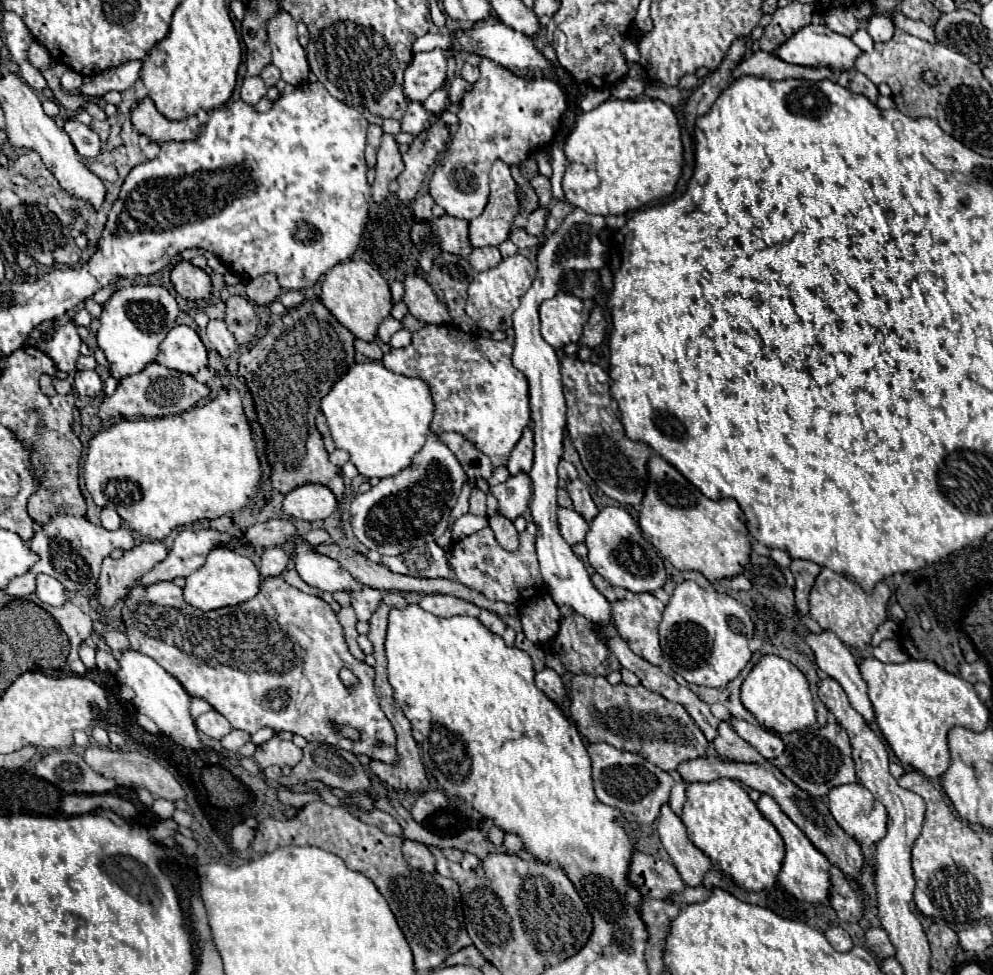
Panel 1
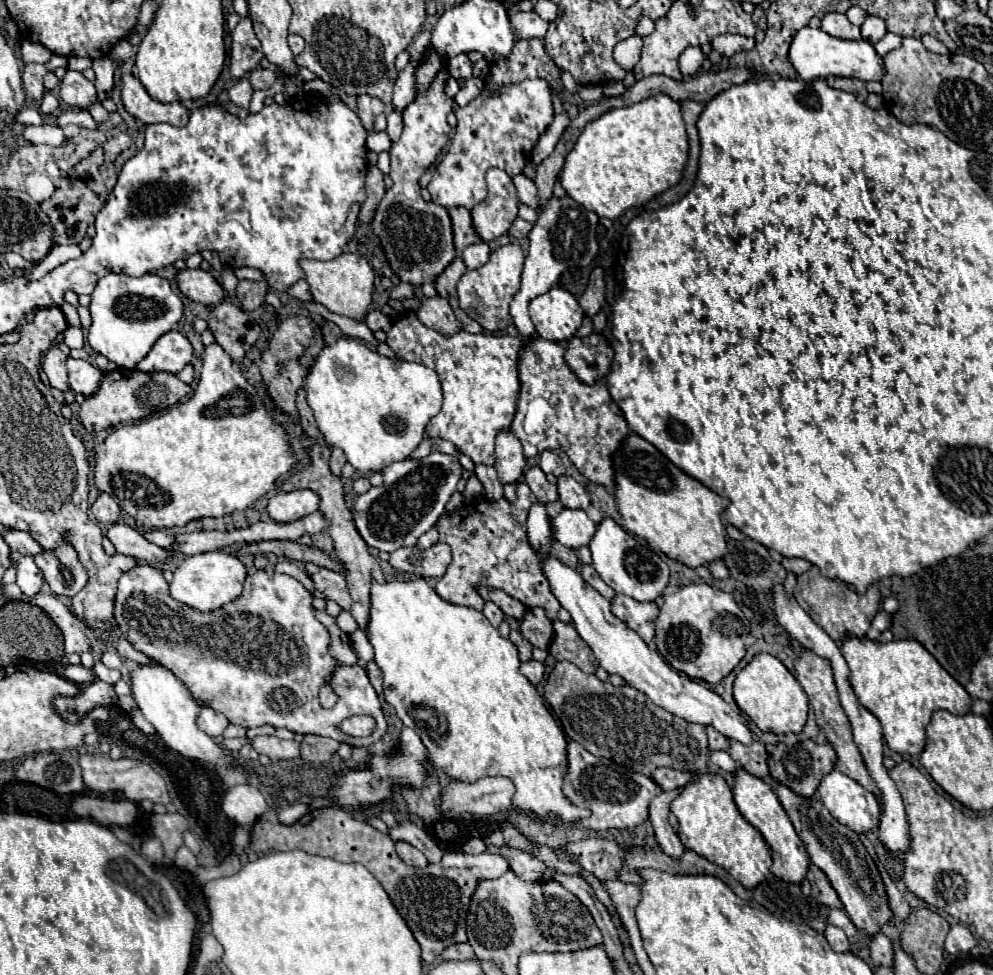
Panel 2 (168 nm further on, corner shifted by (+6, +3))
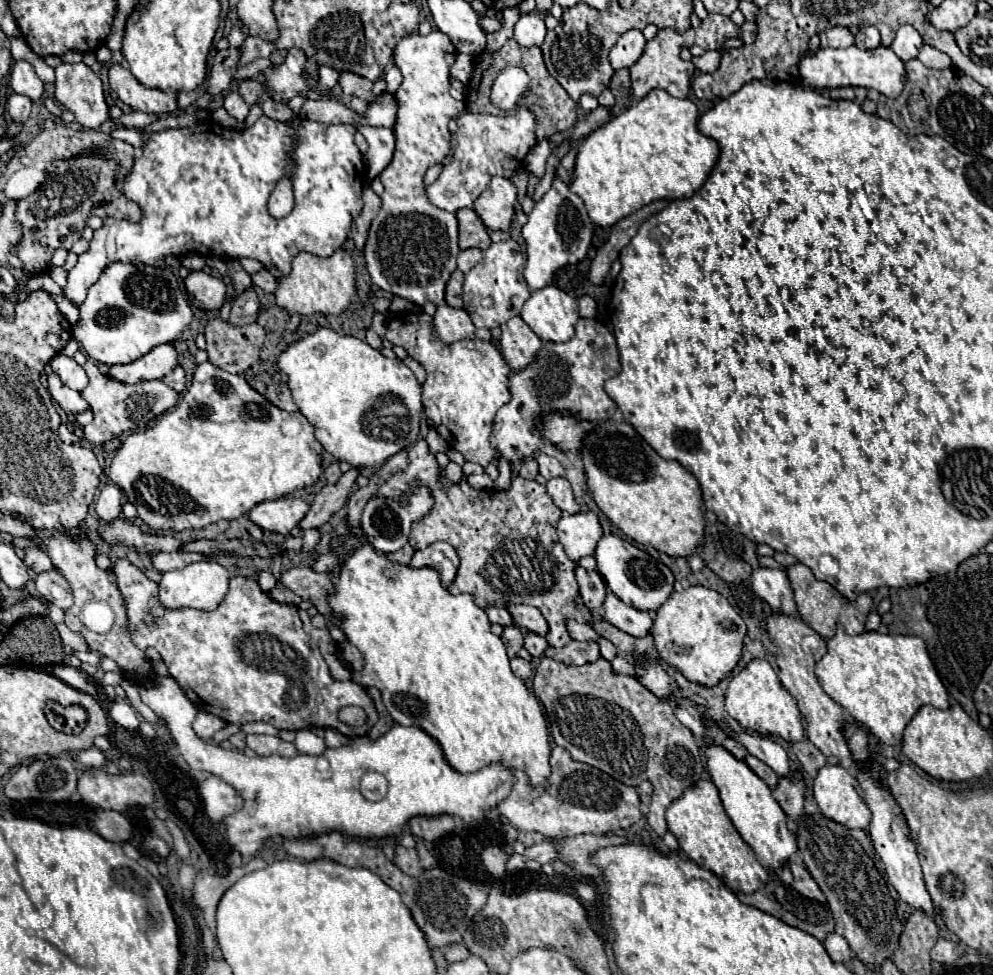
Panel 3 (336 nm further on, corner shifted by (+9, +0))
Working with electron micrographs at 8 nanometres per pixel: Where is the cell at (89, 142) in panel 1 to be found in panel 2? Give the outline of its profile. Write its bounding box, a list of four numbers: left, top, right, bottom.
[22,123,68,145]

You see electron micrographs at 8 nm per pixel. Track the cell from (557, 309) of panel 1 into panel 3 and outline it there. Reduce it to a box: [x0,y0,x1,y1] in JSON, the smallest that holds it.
[521,286,577,342]

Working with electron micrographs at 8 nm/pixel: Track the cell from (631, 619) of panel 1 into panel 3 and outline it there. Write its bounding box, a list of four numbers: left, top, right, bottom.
[603,590,653,638]

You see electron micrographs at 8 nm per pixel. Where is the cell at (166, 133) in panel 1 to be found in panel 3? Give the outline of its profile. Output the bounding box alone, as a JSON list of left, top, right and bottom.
[107,64,177,114]

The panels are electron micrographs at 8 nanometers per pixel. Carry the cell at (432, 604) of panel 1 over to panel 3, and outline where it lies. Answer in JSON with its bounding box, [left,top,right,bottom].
[377,440,591,648]

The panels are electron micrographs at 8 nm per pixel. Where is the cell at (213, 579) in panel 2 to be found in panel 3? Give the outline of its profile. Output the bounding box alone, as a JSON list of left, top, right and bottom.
[159,562,229,610]

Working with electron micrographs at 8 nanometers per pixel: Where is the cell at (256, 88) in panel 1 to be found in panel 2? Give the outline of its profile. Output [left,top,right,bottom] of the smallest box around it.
[228,77,252,107]

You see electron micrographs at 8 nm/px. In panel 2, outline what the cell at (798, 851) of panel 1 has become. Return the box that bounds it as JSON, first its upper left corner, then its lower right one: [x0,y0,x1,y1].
[732,769,810,885]

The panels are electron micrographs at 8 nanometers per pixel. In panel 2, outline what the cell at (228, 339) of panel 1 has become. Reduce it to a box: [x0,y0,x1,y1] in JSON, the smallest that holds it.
[94,341,296,531]

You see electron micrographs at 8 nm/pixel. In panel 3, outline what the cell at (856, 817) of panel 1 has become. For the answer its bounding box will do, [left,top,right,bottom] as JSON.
[813,764,871,828]

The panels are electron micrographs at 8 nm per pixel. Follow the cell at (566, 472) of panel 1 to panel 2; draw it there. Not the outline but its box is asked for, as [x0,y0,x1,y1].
[540,451,566,477]

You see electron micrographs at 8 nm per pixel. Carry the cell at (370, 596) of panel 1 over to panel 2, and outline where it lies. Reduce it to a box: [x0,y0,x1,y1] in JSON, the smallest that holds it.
[312,569,352,611]

